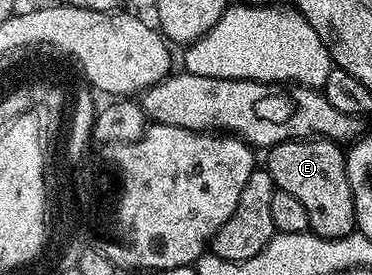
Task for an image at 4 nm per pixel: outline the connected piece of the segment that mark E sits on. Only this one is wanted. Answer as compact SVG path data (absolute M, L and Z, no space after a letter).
M326 137L314 139L300 139L297 141L282 141L279 145L270 146L265 162L267 174L273 179L276 189L289 191L293 199L301 202L305 207L305 215L309 215L310 232L319 237L344 237L356 228L355 204L353 203L353 191L349 187L349 175L347 174L347 158L342 144L328 141Z

